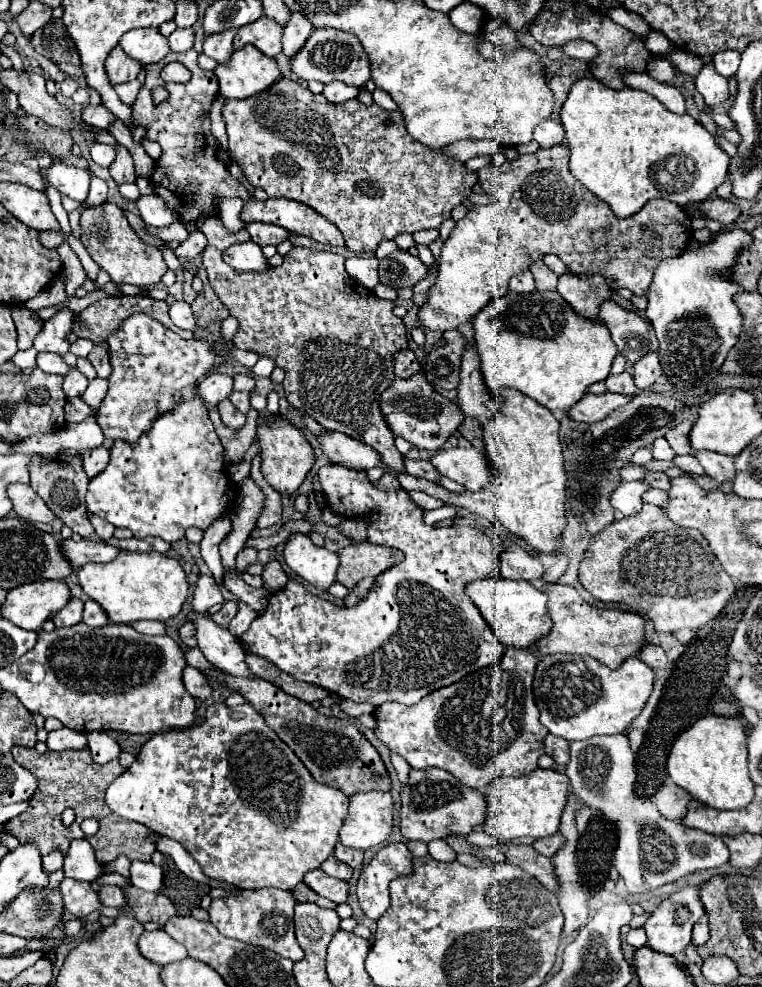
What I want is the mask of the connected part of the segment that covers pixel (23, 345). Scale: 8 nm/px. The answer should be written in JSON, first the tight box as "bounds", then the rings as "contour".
{"bounds":[13,305,43,349],"contour":[[[15,305],[13,307],[13,321],[17,327],[17,347],[19,349],[29,349],[33,345],[35,335],[43,329],[43,319],[37,317],[37,313],[29,311],[25,305]]]}

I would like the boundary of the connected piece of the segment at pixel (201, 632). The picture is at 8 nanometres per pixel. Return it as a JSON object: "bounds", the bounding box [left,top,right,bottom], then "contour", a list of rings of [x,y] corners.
{"bounds":[187,611,253,677],"contour":[[[189,611],[187,619],[195,623],[197,647],[203,651],[205,659],[211,665],[235,677],[253,677],[245,665],[245,651],[239,647],[239,641],[229,633],[229,629],[217,625],[209,613]]]}

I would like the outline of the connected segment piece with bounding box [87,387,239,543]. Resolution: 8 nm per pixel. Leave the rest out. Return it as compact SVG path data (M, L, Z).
M195 387L193 397L189 401L179 403L179 407L159 415L153 427L143 433L135 443L115 441L111 447L111 461L103 473L89 481L87 489L87 509L89 513L107 519L115 527L131 529L135 537L143 539L149 535L157 535L169 543L185 537L189 527L199 527L207 531L213 521L231 513L239 495L239 485L231 481L225 465L225 449L215 433L215 427L207 415L207 407L199 389Z

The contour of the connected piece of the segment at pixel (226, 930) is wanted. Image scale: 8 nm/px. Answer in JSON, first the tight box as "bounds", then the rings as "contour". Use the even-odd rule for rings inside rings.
{"bounds":[209,889,303,961],"contour":[[[279,889],[233,891],[227,897],[219,897],[211,901],[209,917],[211,923],[219,929],[219,933],[231,939],[239,939],[263,949],[271,949],[281,957],[299,961],[303,959],[303,949],[299,947],[293,933],[293,907],[295,907],[295,899],[291,891],[279,891]]]}

